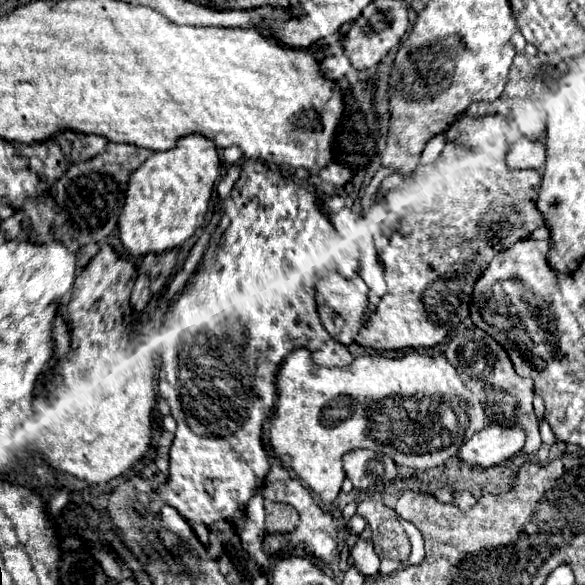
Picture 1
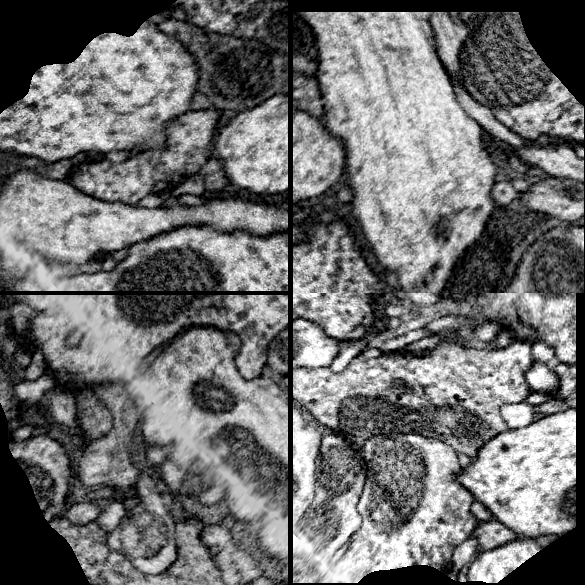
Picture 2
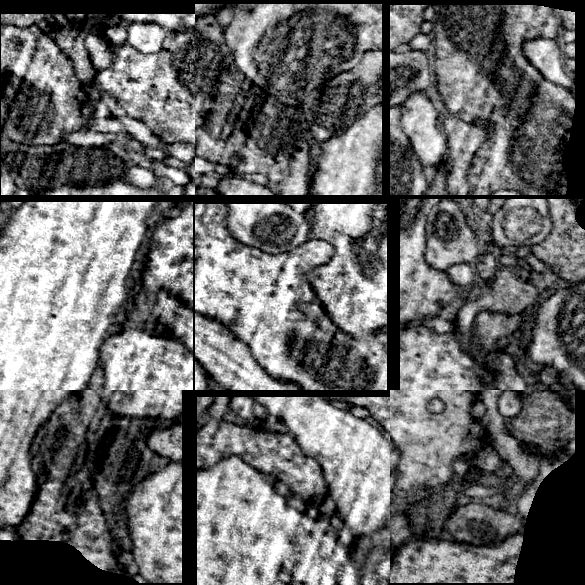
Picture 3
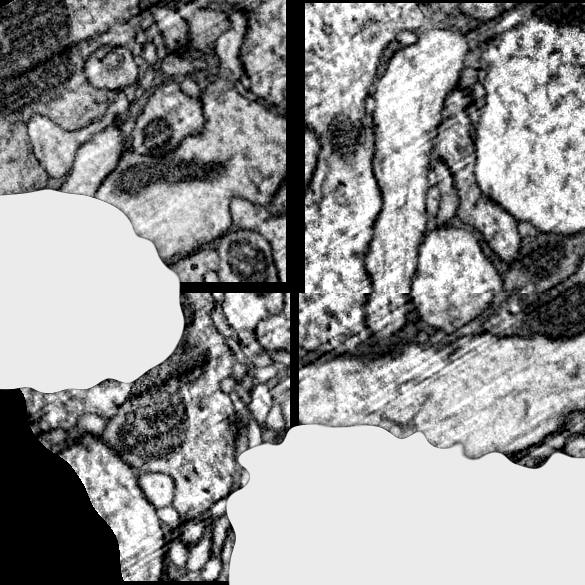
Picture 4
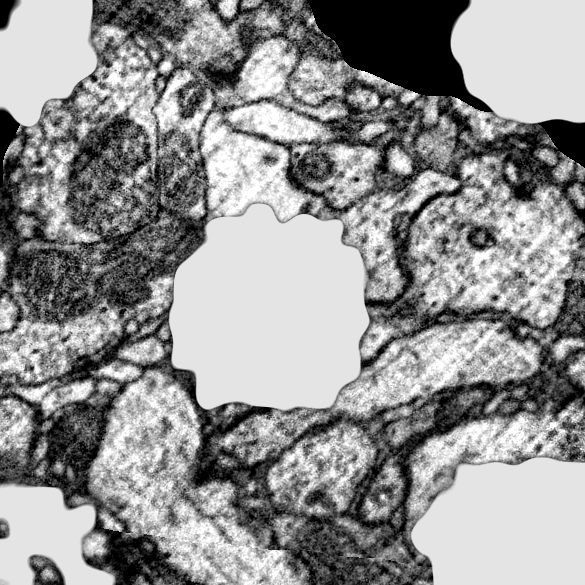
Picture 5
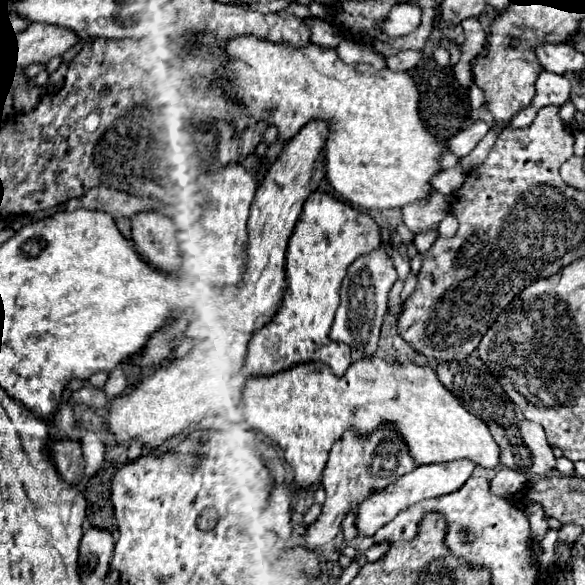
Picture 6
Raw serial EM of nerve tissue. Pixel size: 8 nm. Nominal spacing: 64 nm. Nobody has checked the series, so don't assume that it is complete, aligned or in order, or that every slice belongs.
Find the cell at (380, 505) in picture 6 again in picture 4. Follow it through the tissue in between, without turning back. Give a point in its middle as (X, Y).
(93, 161)

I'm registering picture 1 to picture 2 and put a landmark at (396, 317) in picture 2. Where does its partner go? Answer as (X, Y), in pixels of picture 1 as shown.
(345, 209)

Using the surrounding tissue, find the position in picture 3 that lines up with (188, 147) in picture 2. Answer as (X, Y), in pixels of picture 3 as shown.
(215, 444)

